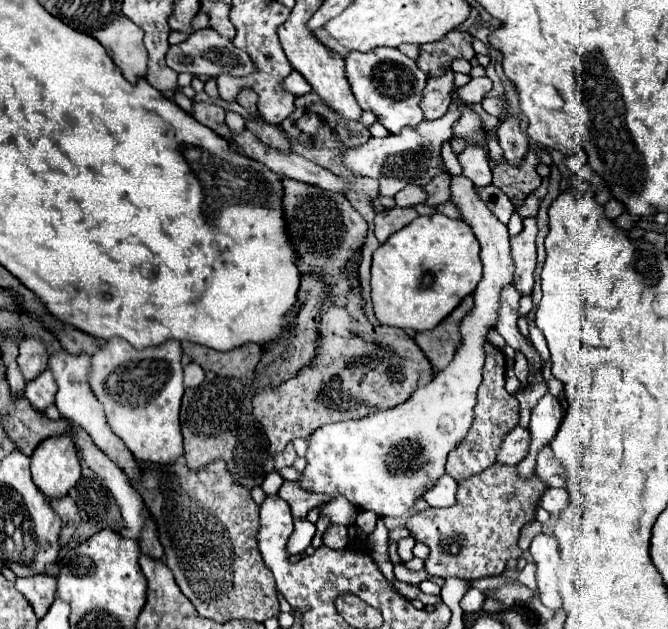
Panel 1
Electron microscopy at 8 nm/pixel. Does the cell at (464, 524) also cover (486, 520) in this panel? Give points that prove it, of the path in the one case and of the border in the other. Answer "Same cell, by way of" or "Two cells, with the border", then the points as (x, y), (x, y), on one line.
Same cell, by way of (475, 518)

